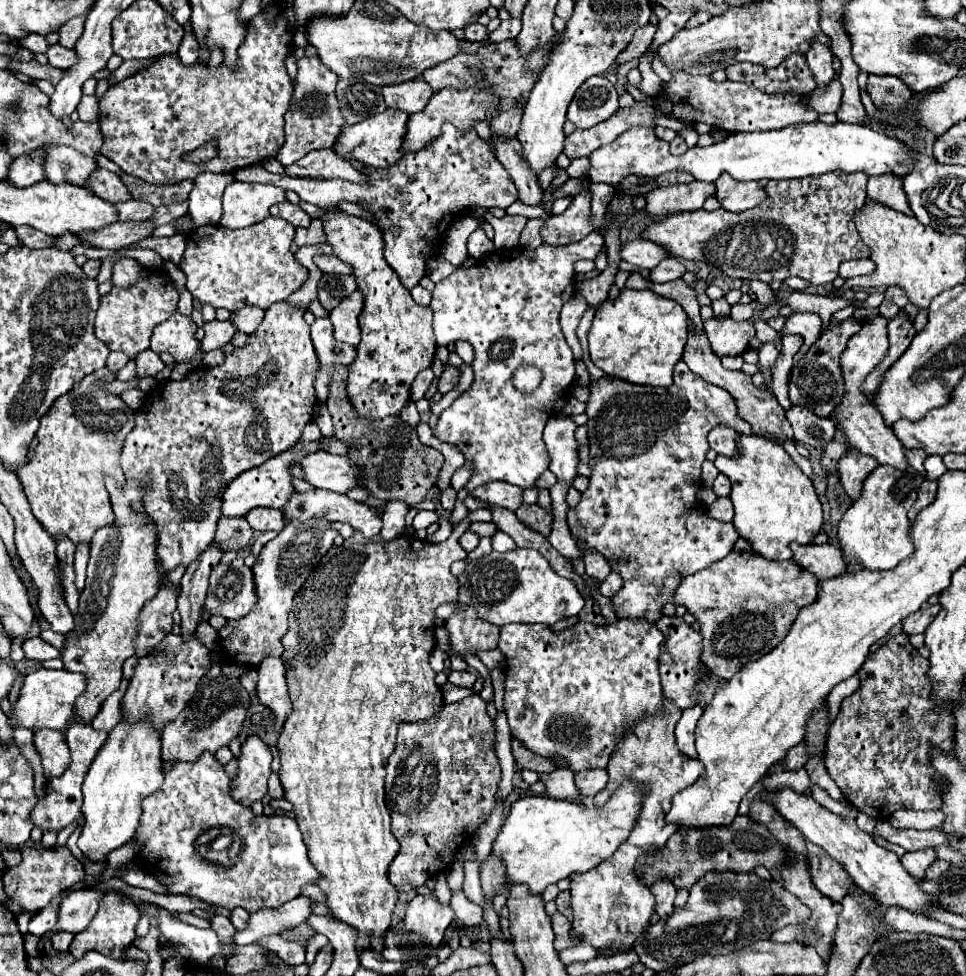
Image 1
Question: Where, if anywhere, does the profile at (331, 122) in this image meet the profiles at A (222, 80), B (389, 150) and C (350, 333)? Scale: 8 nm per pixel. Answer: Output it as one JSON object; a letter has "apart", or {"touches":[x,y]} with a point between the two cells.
{"A":{"touches":[284,120]},"B":{"touches":[337,136]},"C":"apart"}

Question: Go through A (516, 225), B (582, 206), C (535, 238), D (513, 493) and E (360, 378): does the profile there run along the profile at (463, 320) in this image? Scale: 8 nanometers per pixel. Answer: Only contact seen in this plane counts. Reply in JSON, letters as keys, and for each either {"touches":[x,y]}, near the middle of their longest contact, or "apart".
{"A":{"touches":[508,248]},"B":{"touches":[568,242]},"C":{"touches":[530,248]},"D":{"touches":[498,480]},"E":{"touches":[432,325]}}

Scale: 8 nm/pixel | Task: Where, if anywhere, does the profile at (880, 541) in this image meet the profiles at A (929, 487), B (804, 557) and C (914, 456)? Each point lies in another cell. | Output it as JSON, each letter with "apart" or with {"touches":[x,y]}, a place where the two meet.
{"A":{"touches":[915,502]},"B":{"touches":[843,554]},"C":{"touches":[917,472]}}

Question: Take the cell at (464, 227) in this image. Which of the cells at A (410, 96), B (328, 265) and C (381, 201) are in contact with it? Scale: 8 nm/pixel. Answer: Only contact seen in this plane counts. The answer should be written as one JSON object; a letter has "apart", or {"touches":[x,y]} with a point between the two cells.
{"A":"apart","B":"apart","C":{"touches":[447,229]}}

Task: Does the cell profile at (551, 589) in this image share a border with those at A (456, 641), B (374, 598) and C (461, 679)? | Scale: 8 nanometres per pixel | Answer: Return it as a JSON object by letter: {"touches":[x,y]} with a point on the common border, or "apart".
{"A":{"touches":[478,615]},"B":{"touches":[458,588]},"C":"apart"}

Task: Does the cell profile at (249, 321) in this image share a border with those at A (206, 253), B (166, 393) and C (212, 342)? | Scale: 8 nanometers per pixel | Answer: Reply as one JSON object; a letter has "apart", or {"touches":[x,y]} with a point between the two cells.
{"A":{"touches":[249,305]},"B":{"touches":[260,324]},"C":{"touches":[233,324]}}

